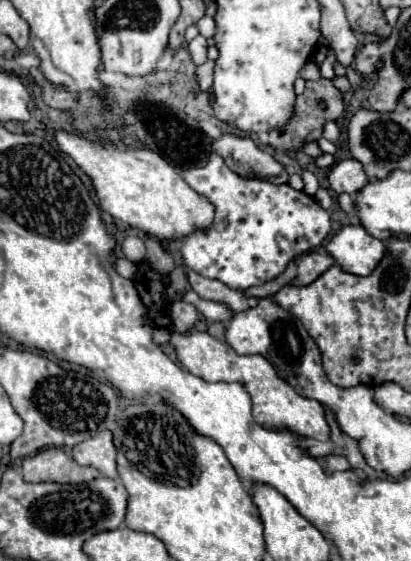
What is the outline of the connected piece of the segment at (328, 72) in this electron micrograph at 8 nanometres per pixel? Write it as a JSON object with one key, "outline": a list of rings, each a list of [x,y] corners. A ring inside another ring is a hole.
{"outline":[[[328,48],[328,54],[324,58],[324,62],[320,64],[320,72],[322,72],[322,78],[334,78],[334,62],[336,62],[336,56],[334,52]]]}

